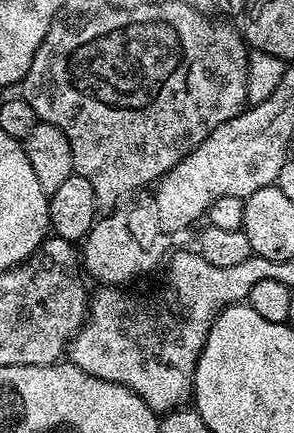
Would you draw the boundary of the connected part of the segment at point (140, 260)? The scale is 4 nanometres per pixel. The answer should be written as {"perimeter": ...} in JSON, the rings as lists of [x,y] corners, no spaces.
{"perimeter":[[[142,208],[122,211],[103,215],[95,220],[94,229],[87,234],[80,248],[80,260],[85,271],[87,268],[102,286],[126,286],[129,280],[152,271],[158,264],[158,255],[162,252],[163,237],[152,223],[151,213],[149,211],[146,213]]]}

